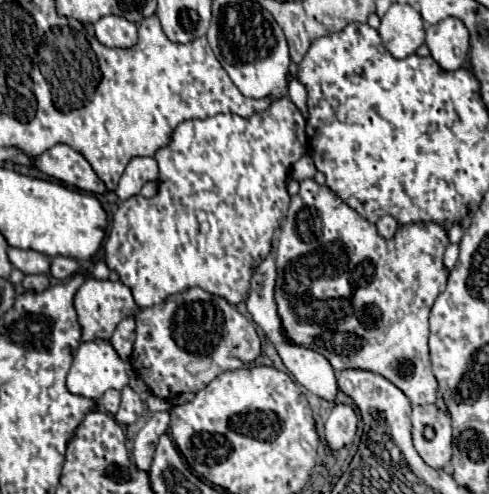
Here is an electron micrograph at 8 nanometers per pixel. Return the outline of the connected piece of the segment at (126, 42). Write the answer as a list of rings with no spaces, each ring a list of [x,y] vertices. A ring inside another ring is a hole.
[[[104,16],[94,24],[96,38],[110,48],[130,48],[138,40],[138,28],[124,16]]]

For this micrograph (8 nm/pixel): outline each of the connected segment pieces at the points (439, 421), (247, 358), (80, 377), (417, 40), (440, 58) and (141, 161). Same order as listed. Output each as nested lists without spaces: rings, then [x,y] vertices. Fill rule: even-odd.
[[[438,406],[412,408],[412,440],[420,458],[438,470],[448,468],[452,460],[450,416]]]
[[[188,288],[186,292],[180,292],[180,294],[174,294],[172,298],[168,298],[162,306],[150,306],[150,308],[144,308],[138,312],[136,316],[136,340],[134,340],[134,352],[132,352],[132,366],[136,370],[136,374],[146,382],[146,386],[150,388],[150,392],[158,398],[164,398],[164,400],[172,400],[172,398],[178,398],[178,394],[184,394],[184,392],[198,392],[200,388],[204,388],[206,384],[210,384],[220,372],[226,372],[226,370],[238,370],[242,366],[248,366],[252,364],[258,356],[262,354],[262,340],[254,328],[254,324],[250,320],[246,320],[226,298],[222,296],[214,296],[202,288]]]
[[[94,340],[94,342],[82,342],[78,346],[72,368],[68,372],[66,386],[72,394],[78,394],[78,396],[84,396],[90,400],[98,400],[110,388],[122,390],[128,384],[128,378],[130,378],[130,364],[118,358],[118,354],[110,342]]]
[[[392,4],[384,14],[378,34],[394,58],[406,58],[424,44],[424,20],[408,4]]]
[[[446,18],[426,28],[426,44],[442,70],[458,70],[470,52],[470,32],[460,18]]]
[[[132,158],[116,188],[120,200],[136,196],[146,182],[158,182],[158,162],[154,158]]]

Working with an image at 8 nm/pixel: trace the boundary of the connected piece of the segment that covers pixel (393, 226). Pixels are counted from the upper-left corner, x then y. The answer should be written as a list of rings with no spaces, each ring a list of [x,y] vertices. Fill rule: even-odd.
[[[386,216],[386,218],[380,218],[380,220],[376,222],[376,228],[378,228],[378,234],[380,234],[384,240],[390,240],[390,238],[394,238],[394,234],[396,234],[396,230],[398,230],[398,222],[396,222],[394,218]]]

